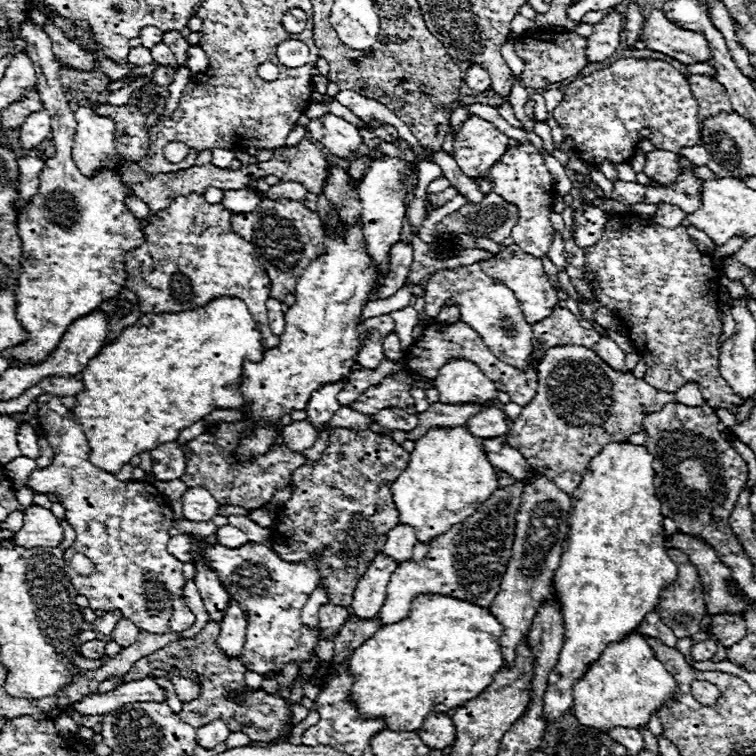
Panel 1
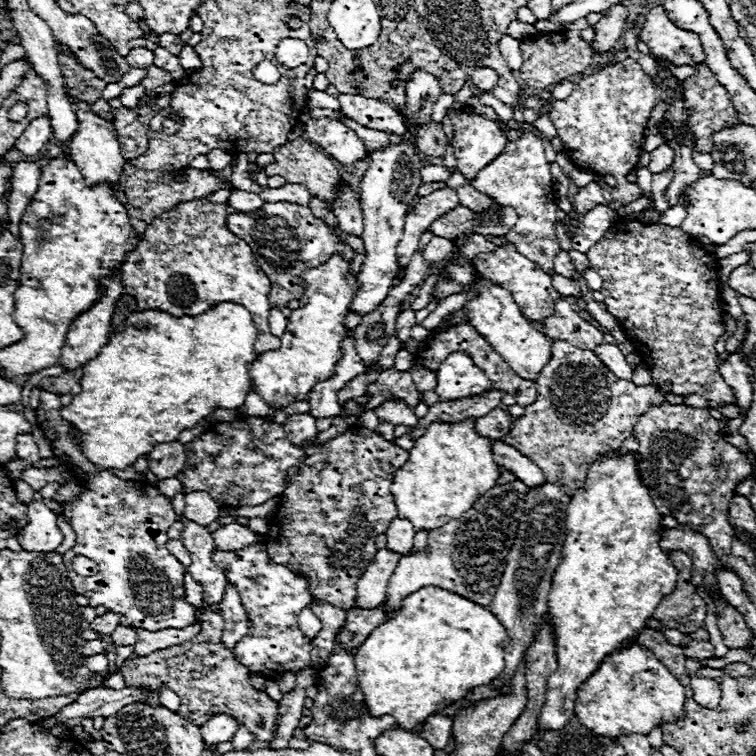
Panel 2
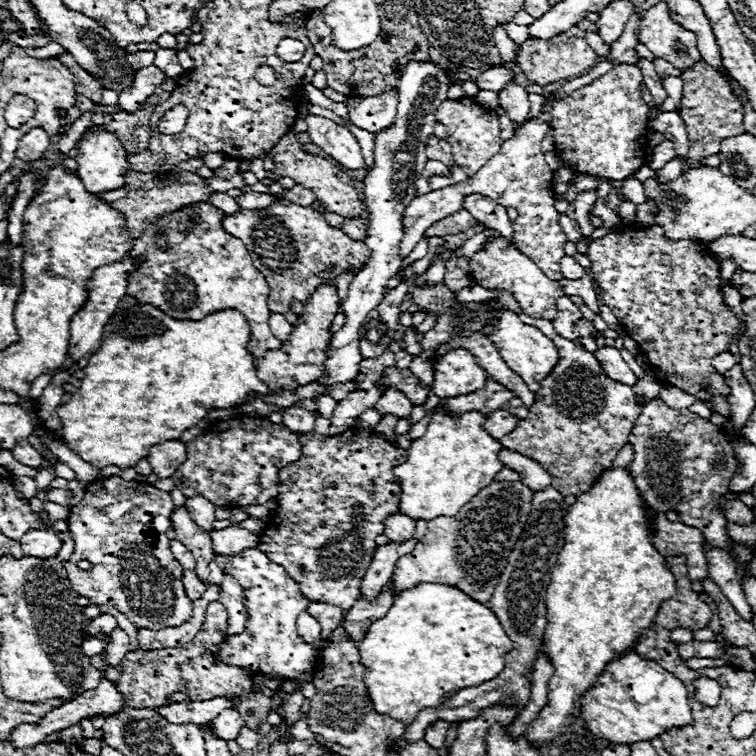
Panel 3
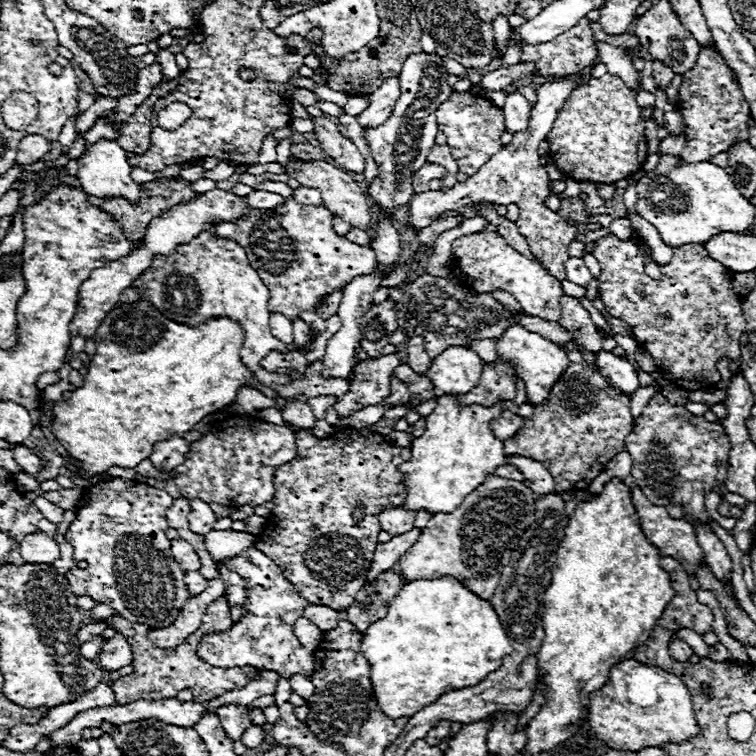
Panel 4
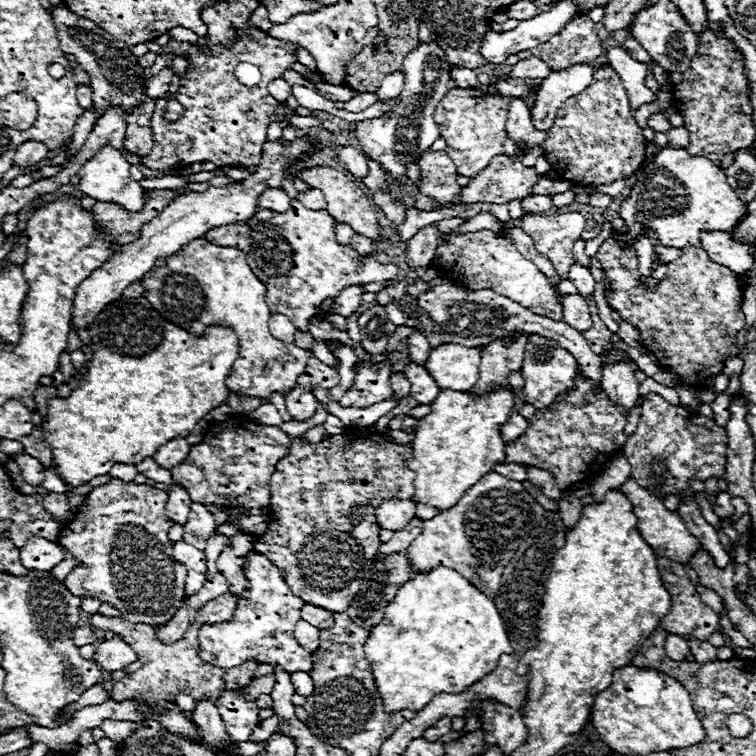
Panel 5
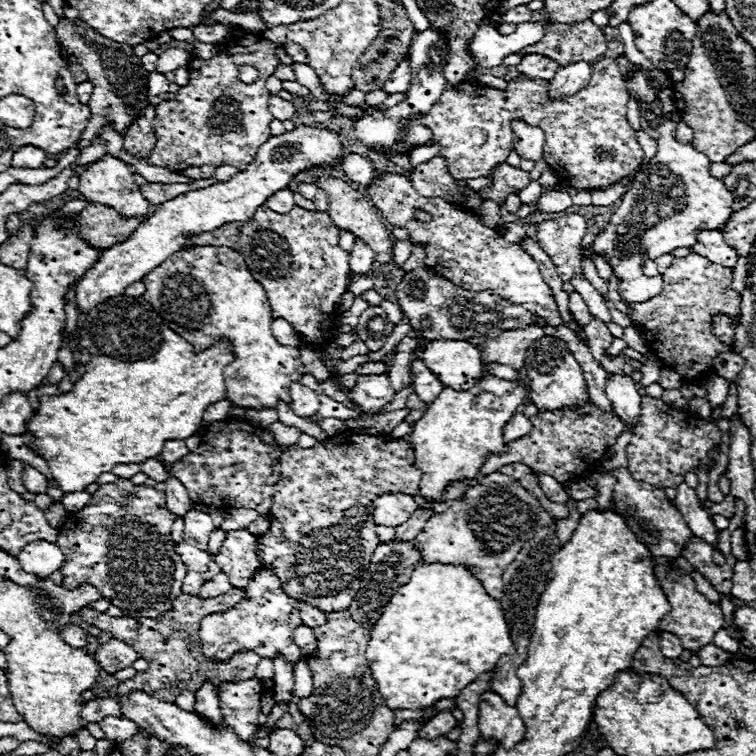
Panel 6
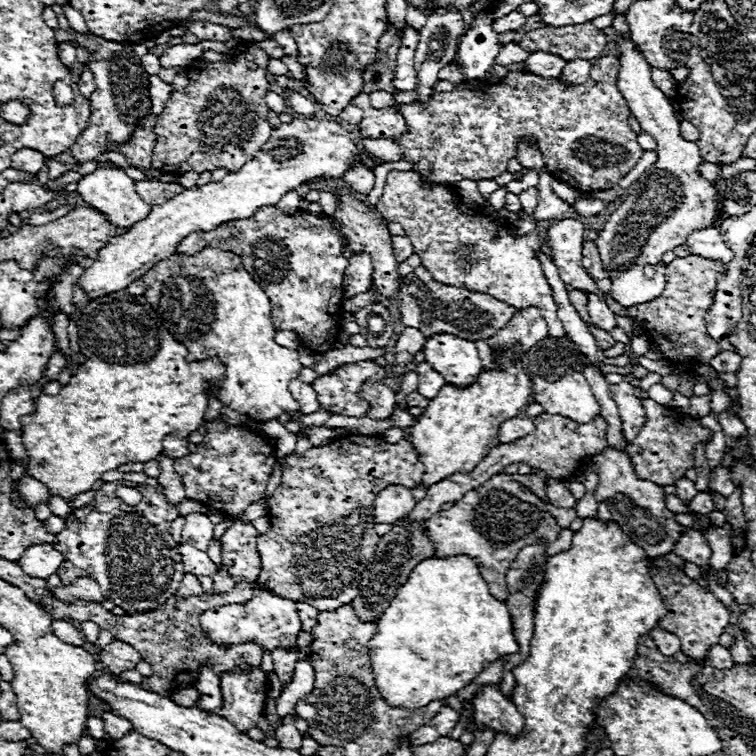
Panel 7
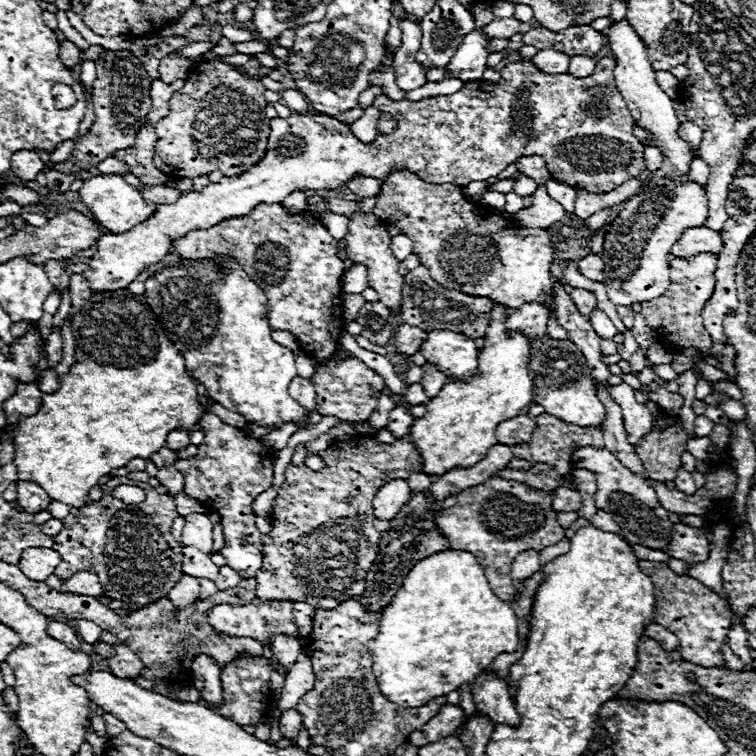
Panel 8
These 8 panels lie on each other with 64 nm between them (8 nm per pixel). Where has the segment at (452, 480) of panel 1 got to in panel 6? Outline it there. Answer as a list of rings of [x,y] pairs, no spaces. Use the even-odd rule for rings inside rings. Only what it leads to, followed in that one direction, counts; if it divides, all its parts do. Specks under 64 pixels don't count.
[[[484,376],[476,388],[468,392],[456,392],[444,388],[440,396],[428,404],[424,416],[414,422],[410,432],[410,444],[416,454],[416,466],[422,470],[418,492],[424,498],[440,498],[440,492],[458,478],[472,480],[478,468],[490,454],[504,450],[502,426],[514,416],[518,406],[526,404],[526,384],[522,380],[504,380],[498,376]]]

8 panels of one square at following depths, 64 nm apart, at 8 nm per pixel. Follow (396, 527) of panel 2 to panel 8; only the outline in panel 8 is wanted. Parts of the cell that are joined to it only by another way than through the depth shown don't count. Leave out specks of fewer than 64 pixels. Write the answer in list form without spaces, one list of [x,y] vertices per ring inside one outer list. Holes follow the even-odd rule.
[[[390,480],[386,482],[374,496],[374,516],[376,518],[392,518],[408,500],[410,486],[406,480]]]

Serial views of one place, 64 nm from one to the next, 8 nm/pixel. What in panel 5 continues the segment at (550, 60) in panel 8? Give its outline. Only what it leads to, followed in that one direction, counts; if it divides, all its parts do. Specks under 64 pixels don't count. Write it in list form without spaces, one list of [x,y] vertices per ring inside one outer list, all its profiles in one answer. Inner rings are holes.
[[[530,56],[530,58],[526,58],[526,60],[520,60],[518,64],[514,64],[512,66],[512,72],[510,72],[510,76],[512,78],[540,78],[540,80],[544,80],[544,78],[548,78],[552,74],[552,68],[548,68],[548,64],[544,64],[540,58],[536,58],[536,56]]]

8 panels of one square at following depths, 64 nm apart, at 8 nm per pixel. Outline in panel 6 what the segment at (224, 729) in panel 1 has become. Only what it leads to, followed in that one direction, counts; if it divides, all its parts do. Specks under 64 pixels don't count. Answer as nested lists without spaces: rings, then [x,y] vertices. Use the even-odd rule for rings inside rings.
[[[260,678],[220,684],[218,696],[224,724],[234,728],[242,740],[250,740],[250,736],[258,730],[262,694],[264,686]]]

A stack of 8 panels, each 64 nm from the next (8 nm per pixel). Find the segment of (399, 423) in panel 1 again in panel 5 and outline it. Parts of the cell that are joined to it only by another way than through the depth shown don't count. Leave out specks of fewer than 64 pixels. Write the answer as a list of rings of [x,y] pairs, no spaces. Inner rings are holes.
[[[398,368],[396,372],[392,372],[392,390],[394,390],[394,398],[404,398],[410,394],[410,382],[404,376],[404,372]]]

